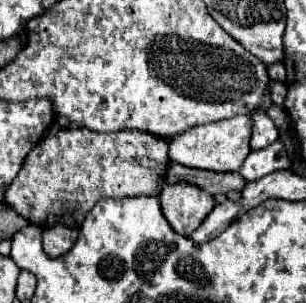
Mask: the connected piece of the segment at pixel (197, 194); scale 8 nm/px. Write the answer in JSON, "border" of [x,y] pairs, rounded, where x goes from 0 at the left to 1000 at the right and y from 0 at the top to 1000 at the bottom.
{"border":[[[539,607],[520,660],[533,713],[592,779],[624,779],[703,680],[696,647],[631,607]]]}

